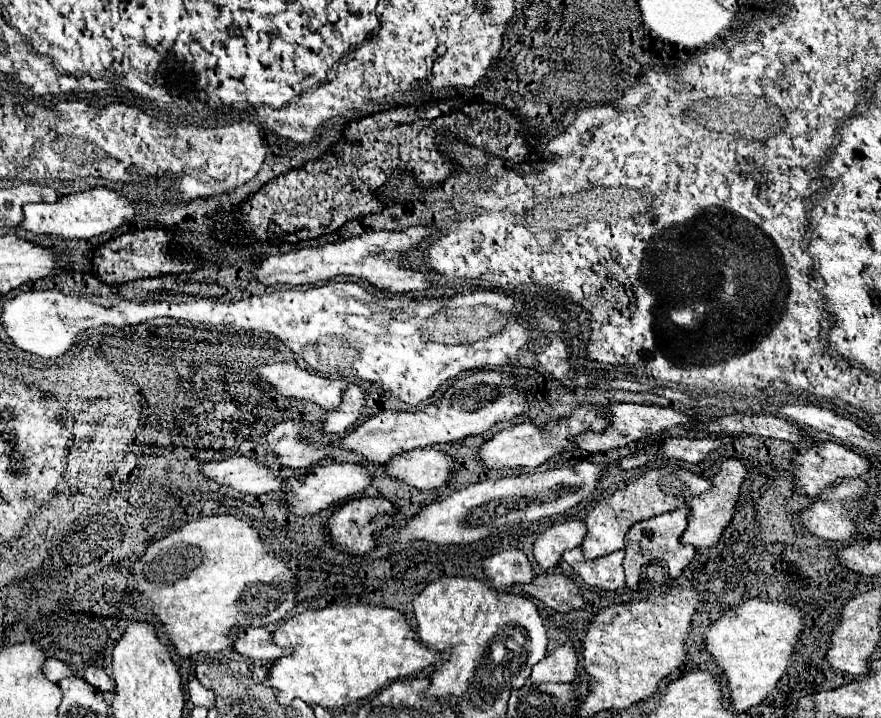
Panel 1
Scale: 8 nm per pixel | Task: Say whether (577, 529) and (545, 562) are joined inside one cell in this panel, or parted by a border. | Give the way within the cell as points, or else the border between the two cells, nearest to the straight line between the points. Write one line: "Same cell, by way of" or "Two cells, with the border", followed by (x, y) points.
Same cell, by way of (547, 546)

